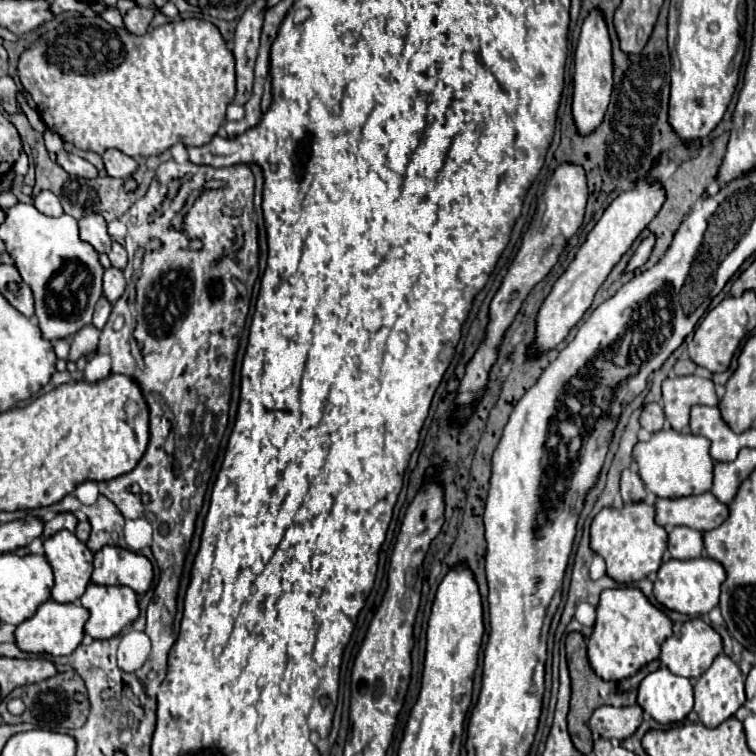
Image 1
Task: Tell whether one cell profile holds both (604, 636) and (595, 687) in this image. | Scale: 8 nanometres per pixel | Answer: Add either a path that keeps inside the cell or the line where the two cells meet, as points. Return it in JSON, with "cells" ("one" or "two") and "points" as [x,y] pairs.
{"cells":"two","points":[[586,641],[590,665],[596,672],[596,675],[604,681],[622,681],[622,679],[633,677],[641,668],[646,666]]}

